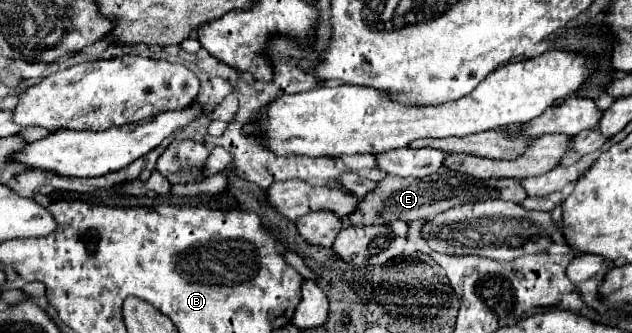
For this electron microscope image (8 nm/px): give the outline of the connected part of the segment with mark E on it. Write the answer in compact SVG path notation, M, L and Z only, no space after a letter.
M438 170L432 176L424 176L424 178L398 178L398 176L386 176L384 180L380 180L376 184L376 188L372 192L368 192L364 198L360 198L356 210L348 216L352 226L366 226L366 224L392 224L396 220L402 220L406 224L414 222L414 220L422 220L422 218L434 218L436 214L452 208L452 206L460 206L460 204L468 204L468 202L478 202L478 200L486 200L486 198L498 198L498 200L508 200L508 202L522 202L526 198L524 188L516 182L516 180L474 180L474 178L464 178L464 174L452 174L452 170Z

